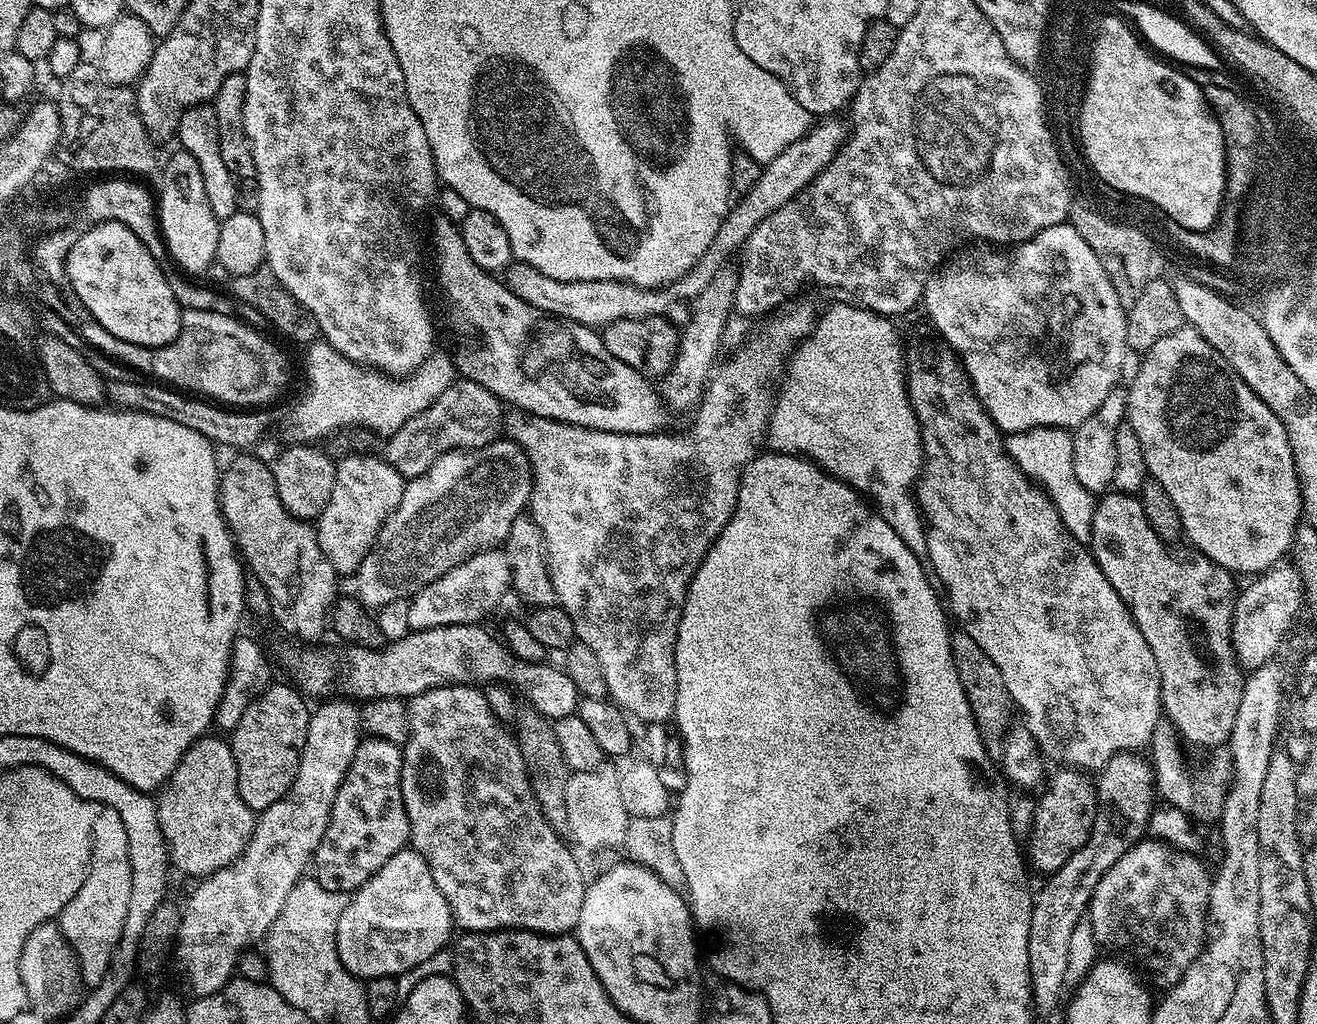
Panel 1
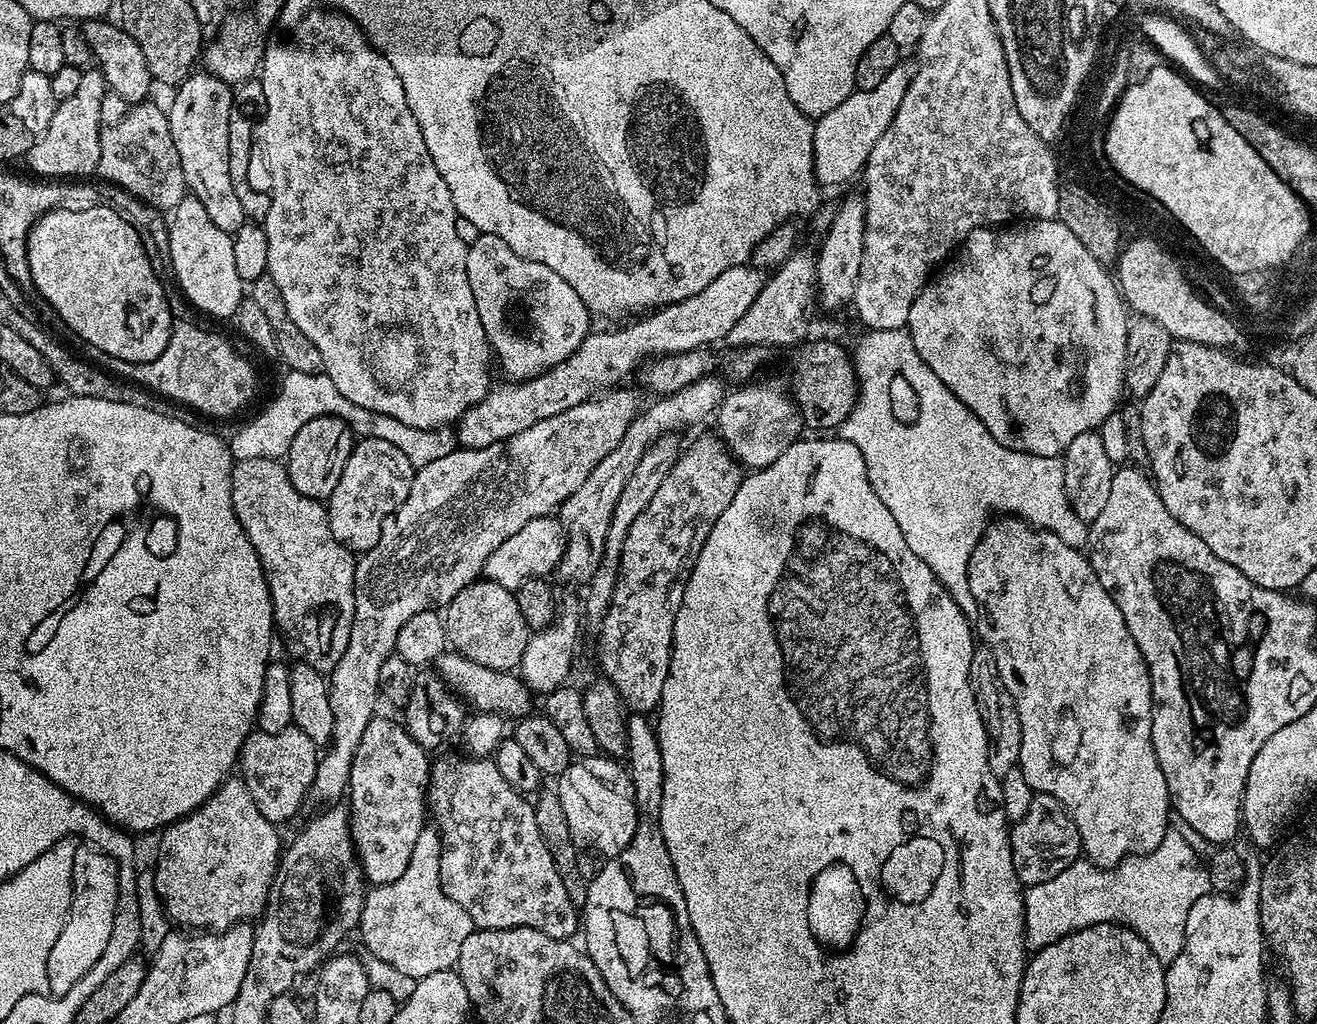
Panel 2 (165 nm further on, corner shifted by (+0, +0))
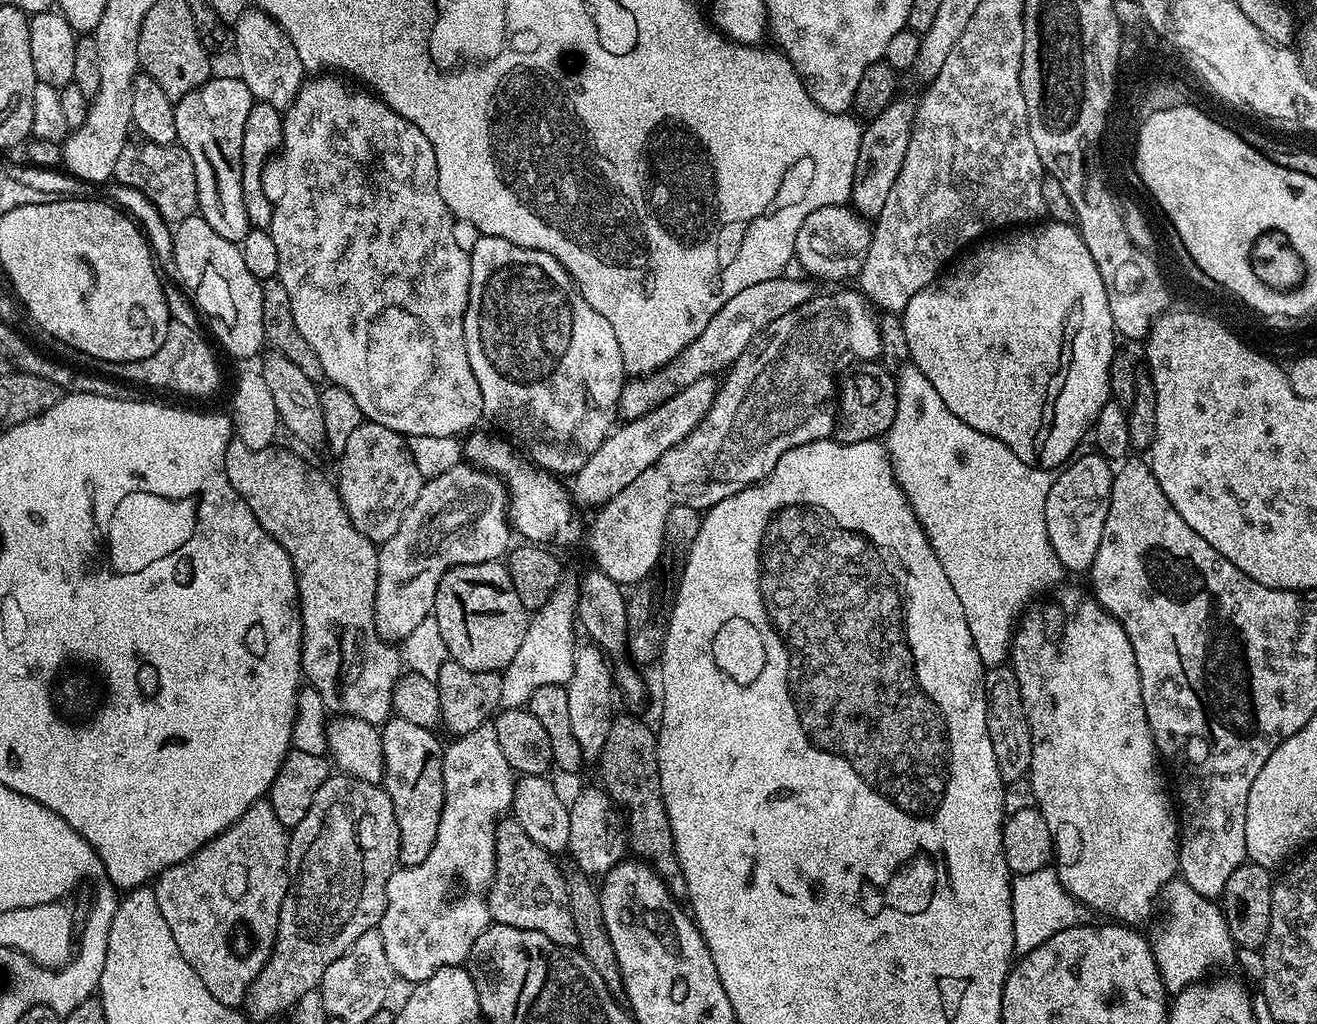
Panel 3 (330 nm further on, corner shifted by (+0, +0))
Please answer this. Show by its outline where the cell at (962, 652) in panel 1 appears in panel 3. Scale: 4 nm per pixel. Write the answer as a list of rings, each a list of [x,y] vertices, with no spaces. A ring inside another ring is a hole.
[[[997,666],[984,672],[984,695],[988,698],[986,722],[990,734],[990,746],[994,746],[994,758],[998,758],[998,774],[1005,785],[1025,779],[1032,767],[1032,735],[1020,697],[1018,678],[1010,666]]]

